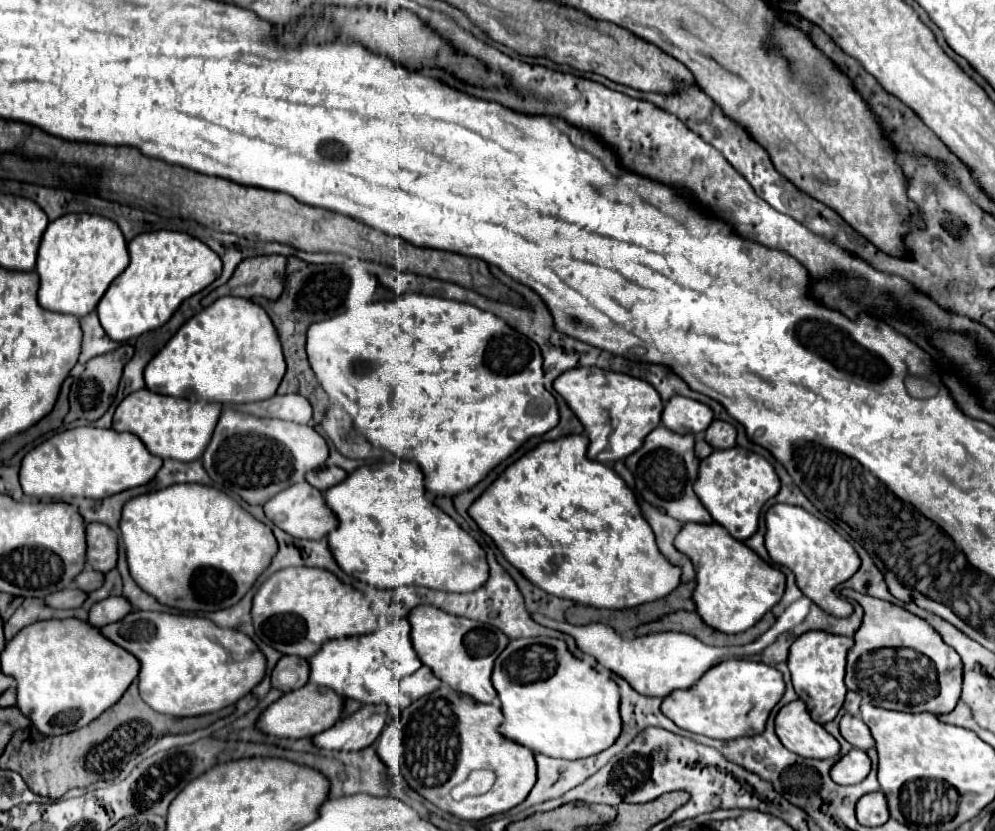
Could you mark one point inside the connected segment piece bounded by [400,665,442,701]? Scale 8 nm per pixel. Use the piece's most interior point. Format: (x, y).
(423, 681)

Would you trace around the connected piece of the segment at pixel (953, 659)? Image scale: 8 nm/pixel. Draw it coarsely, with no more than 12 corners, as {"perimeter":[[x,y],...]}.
{"perimeter":[[864,607],[844,679],[864,703],[950,713],[962,659],[924,619]]}

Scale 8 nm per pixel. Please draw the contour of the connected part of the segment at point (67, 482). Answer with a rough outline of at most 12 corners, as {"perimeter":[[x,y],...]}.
{"perimeter":[[76,427],[22,459],[28,497],[146,485],[162,467],[132,433]]}

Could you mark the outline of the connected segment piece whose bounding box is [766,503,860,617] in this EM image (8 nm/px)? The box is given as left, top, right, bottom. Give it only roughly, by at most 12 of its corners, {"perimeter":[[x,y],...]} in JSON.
{"perimeter":[[802,507],[766,511],[766,549],[826,613],[858,571],[854,547]]}

